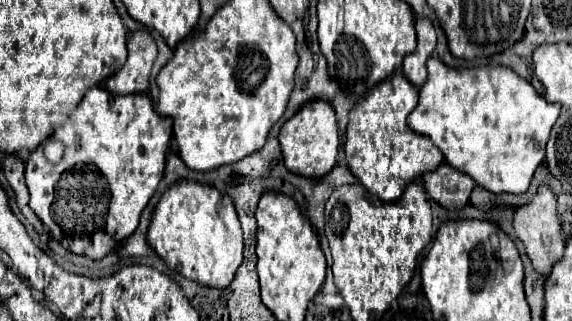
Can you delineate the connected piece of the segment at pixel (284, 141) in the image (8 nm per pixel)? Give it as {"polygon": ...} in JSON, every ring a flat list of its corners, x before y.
{"polygon":[[311,100,305,102,297,114,287,120,281,128,279,134,285,166,305,178,321,178,325,176,337,160,337,150,339,150,339,132,337,132,337,120,335,120,335,110,327,100]]}

